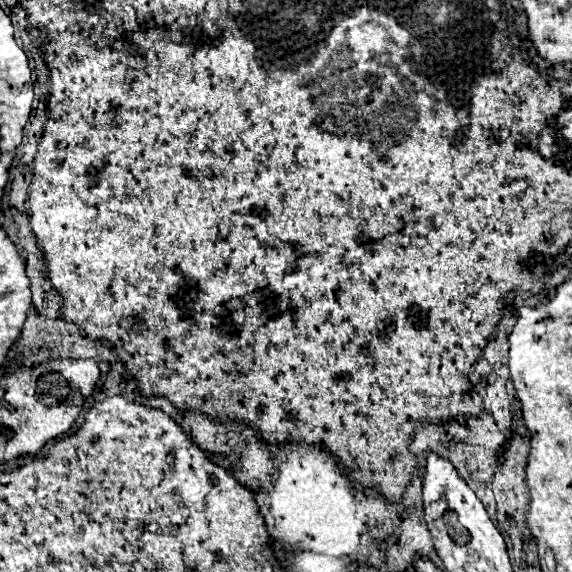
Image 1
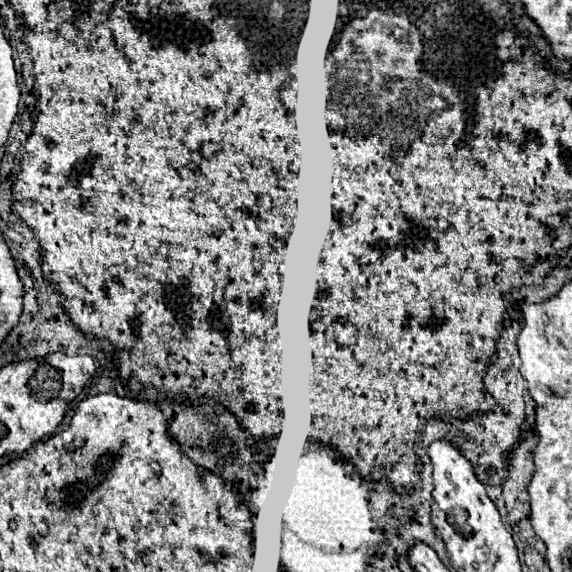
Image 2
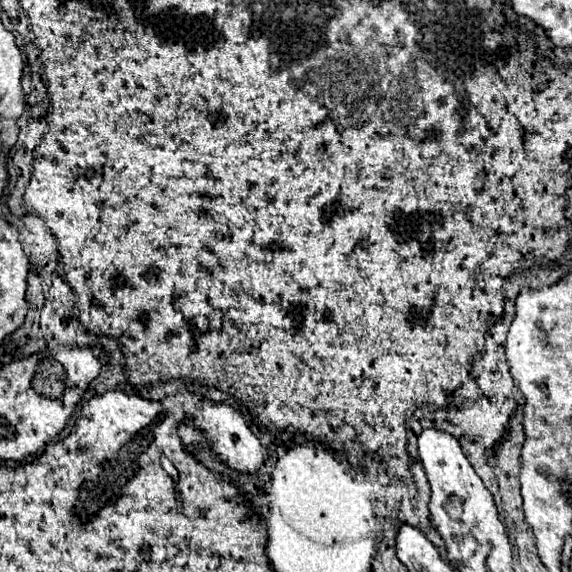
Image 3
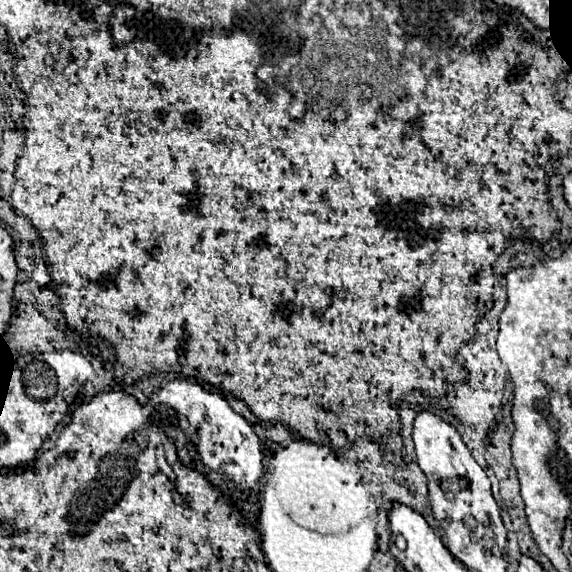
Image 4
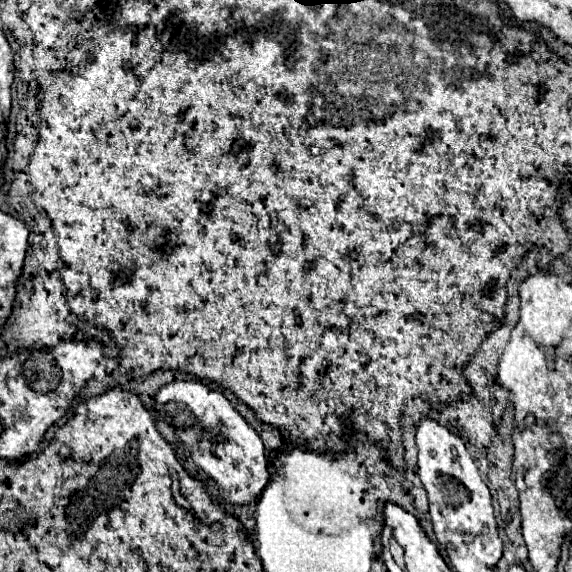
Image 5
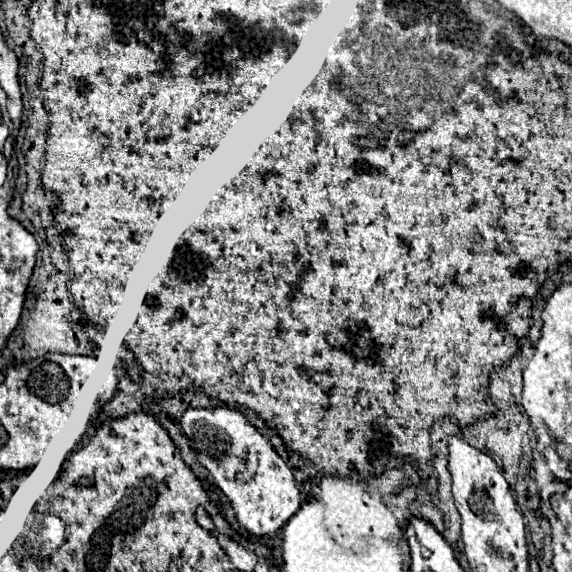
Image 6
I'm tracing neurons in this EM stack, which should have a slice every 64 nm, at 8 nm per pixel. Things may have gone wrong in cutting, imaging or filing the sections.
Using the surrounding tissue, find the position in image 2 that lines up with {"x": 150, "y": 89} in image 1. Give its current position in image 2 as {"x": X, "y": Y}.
{"x": 138, "y": 87}

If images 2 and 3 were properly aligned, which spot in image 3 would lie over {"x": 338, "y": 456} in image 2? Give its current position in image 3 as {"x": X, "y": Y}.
{"x": 331, "y": 452}

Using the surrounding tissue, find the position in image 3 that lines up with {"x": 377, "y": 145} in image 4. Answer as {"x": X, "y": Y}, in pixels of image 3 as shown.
{"x": 394, "y": 153}

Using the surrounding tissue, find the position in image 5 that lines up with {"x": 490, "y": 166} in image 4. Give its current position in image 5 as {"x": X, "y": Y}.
{"x": 506, "y": 183}

